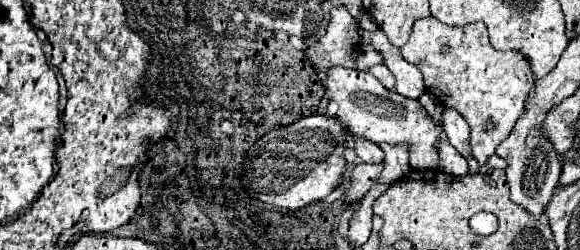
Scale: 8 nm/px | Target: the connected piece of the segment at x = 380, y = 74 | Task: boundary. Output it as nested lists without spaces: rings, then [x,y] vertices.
[[[376,64],[376,66],[372,66],[372,68],[368,68],[366,72],[370,72],[370,74],[374,74],[374,78],[378,78],[386,88],[390,88],[390,90],[394,90],[394,76],[390,74],[390,70],[384,66],[384,64]]]

